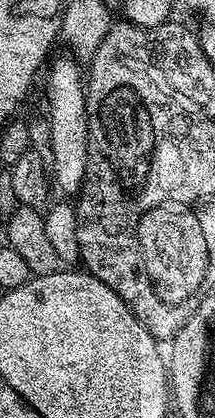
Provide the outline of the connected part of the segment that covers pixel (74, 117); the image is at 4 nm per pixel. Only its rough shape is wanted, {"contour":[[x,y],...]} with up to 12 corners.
{"contour":[[72,57],[45,82],[52,181],[80,191],[87,168],[86,83]]}

